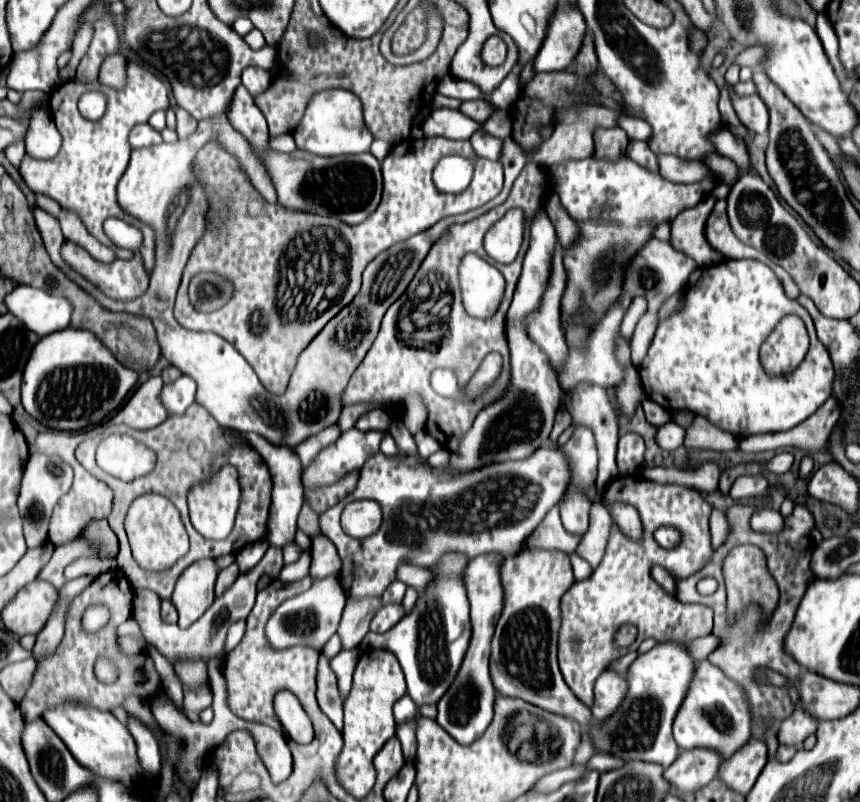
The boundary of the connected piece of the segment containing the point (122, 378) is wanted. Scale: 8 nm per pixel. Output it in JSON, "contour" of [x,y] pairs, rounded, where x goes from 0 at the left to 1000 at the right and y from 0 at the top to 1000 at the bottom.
{"contour":[[[76,409],[50,419],[29,454],[24,496],[34,519],[64,536],[99,536],[117,529],[157,481],[159,466],[145,459],[101,411]]]}

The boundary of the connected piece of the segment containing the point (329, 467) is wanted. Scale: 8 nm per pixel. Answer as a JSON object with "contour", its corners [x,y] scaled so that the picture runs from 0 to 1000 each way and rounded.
{"contour":[[[415,534],[399,539],[387,554],[378,556],[352,586],[352,606],[380,606],[401,594],[401,589],[420,586],[422,576],[441,561],[443,546],[445,539],[420,539]]]}

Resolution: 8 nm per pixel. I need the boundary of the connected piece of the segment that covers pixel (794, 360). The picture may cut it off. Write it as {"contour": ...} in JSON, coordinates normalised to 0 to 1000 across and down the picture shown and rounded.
{"contour":[[[913,394],[885,431],[885,454],[894,469],[915,469],[931,454],[941,435],[941,418],[927,394]]]}

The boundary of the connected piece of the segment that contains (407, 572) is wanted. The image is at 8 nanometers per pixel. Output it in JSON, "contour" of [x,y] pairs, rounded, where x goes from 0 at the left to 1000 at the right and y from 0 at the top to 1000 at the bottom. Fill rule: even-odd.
{"contour":[[[469,706],[464,708],[464,723],[471,726],[473,731],[483,733],[485,738],[492,738],[497,733],[497,728],[506,721],[503,711],[492,711],[492,708],[478,708],[478,706]]]}

